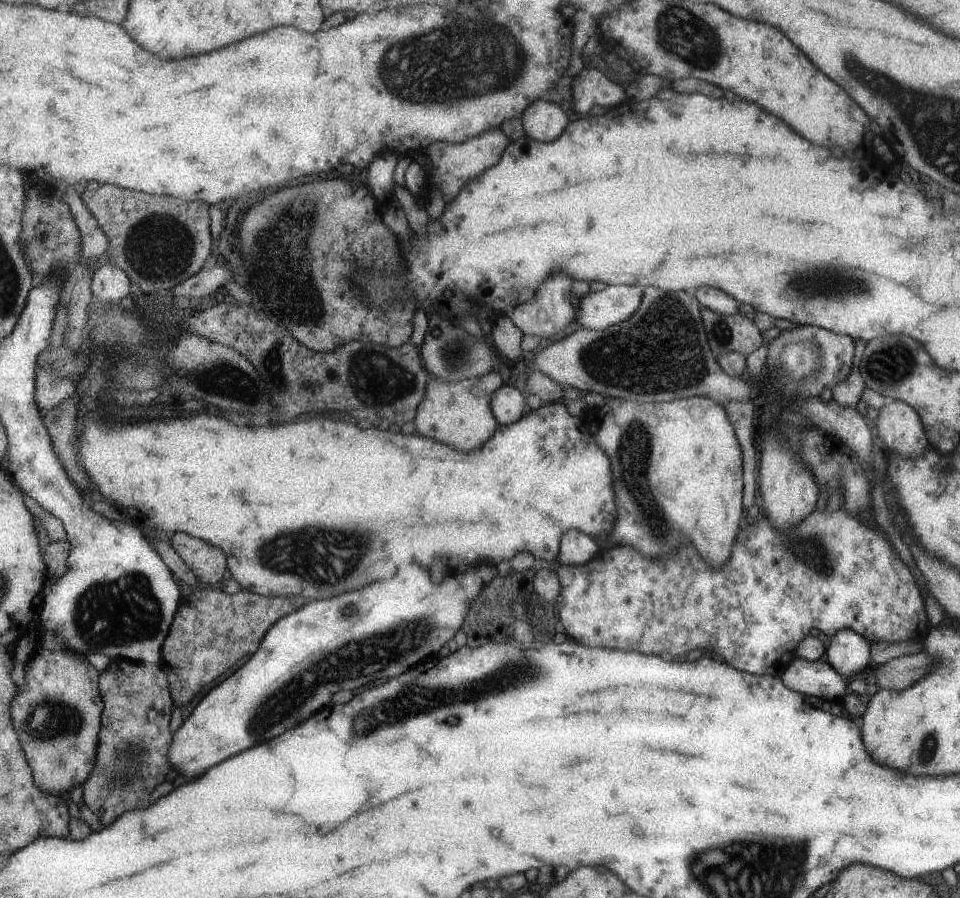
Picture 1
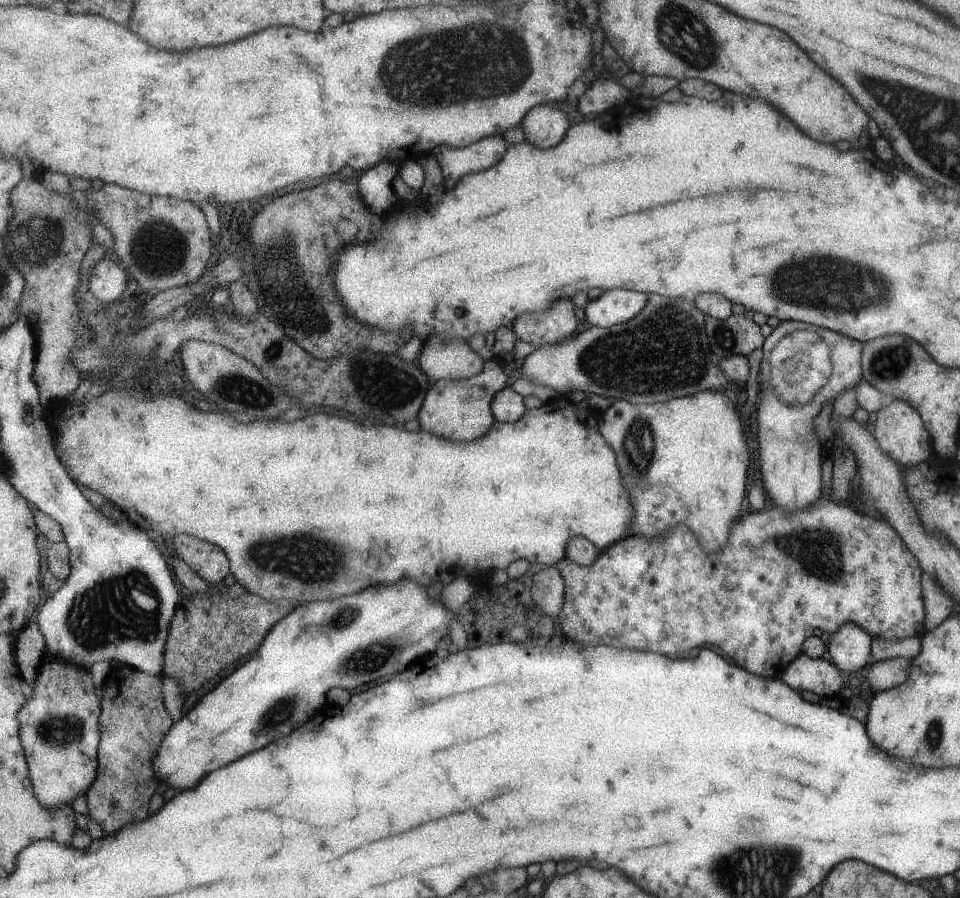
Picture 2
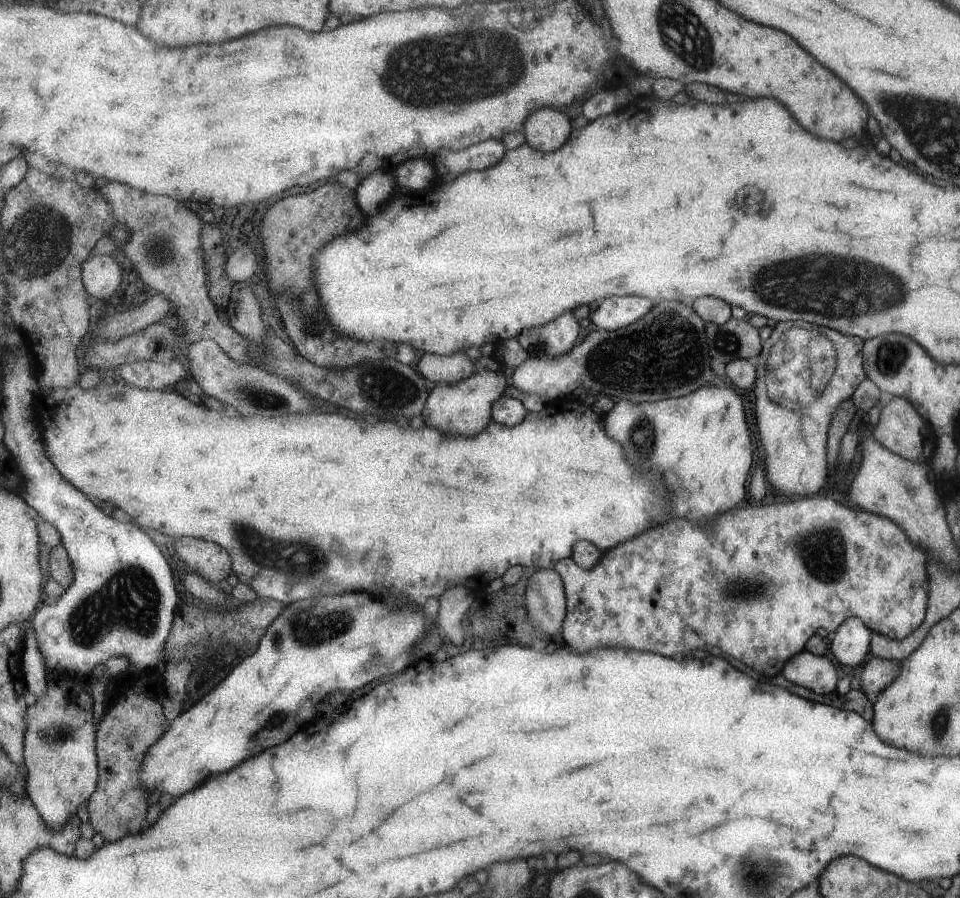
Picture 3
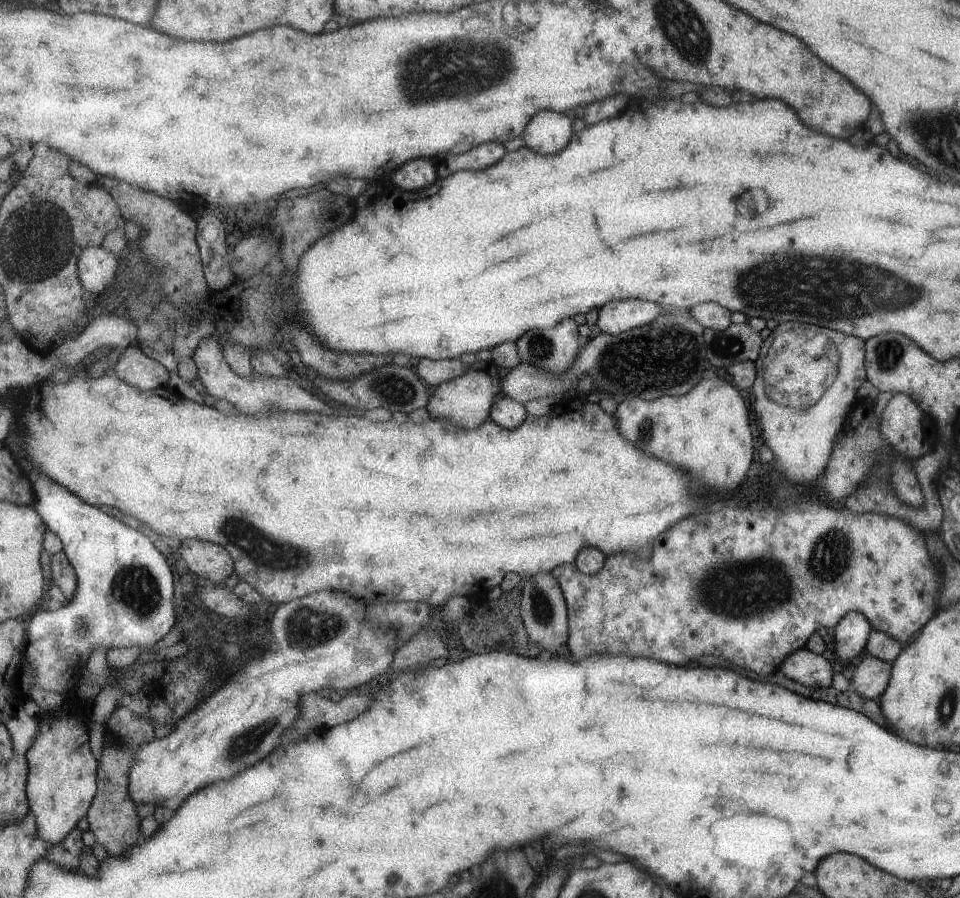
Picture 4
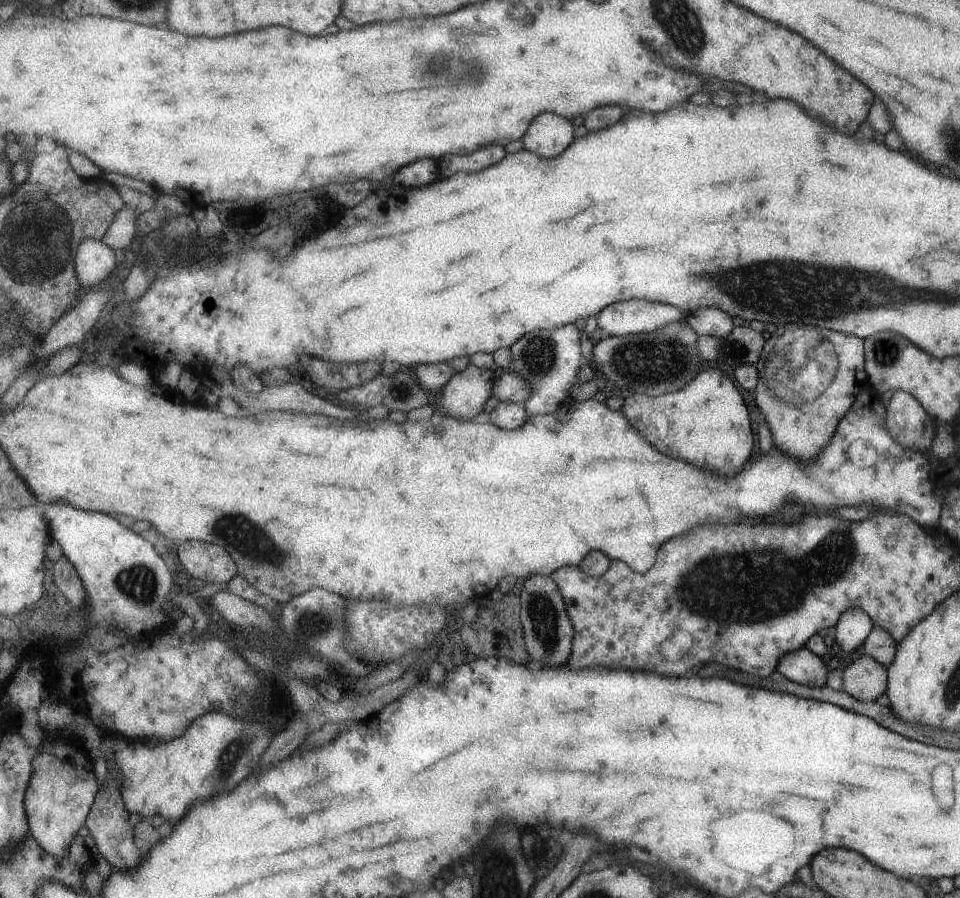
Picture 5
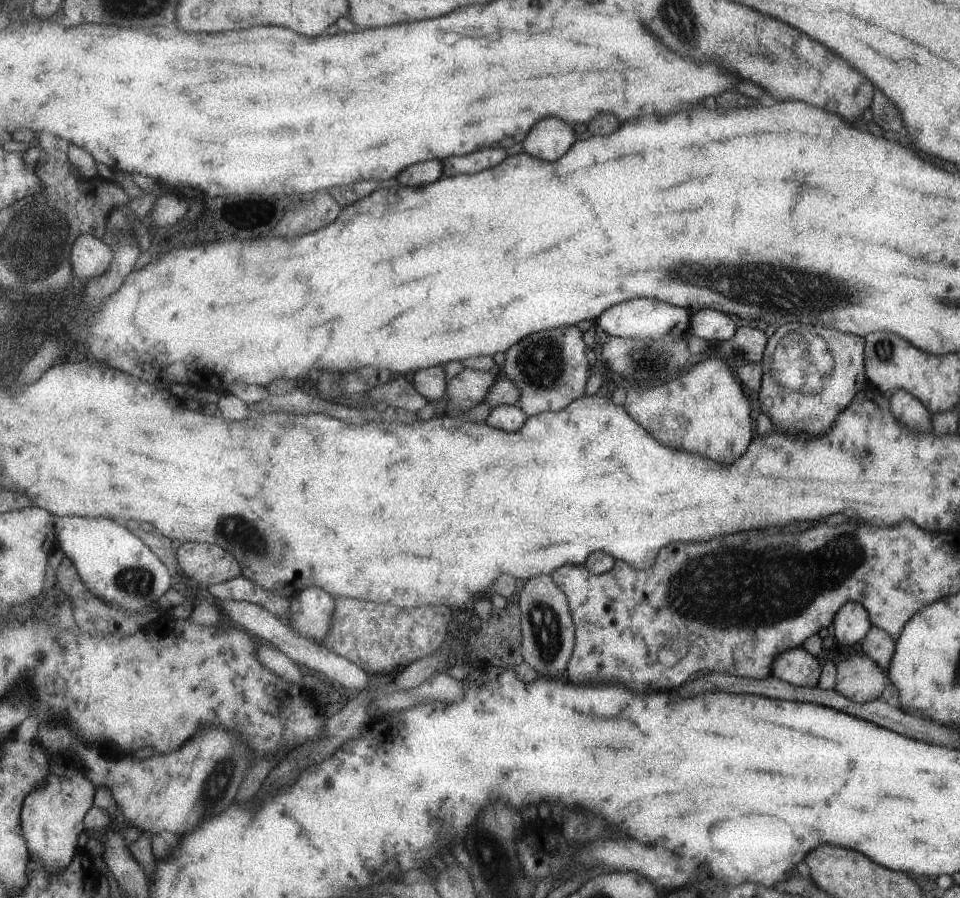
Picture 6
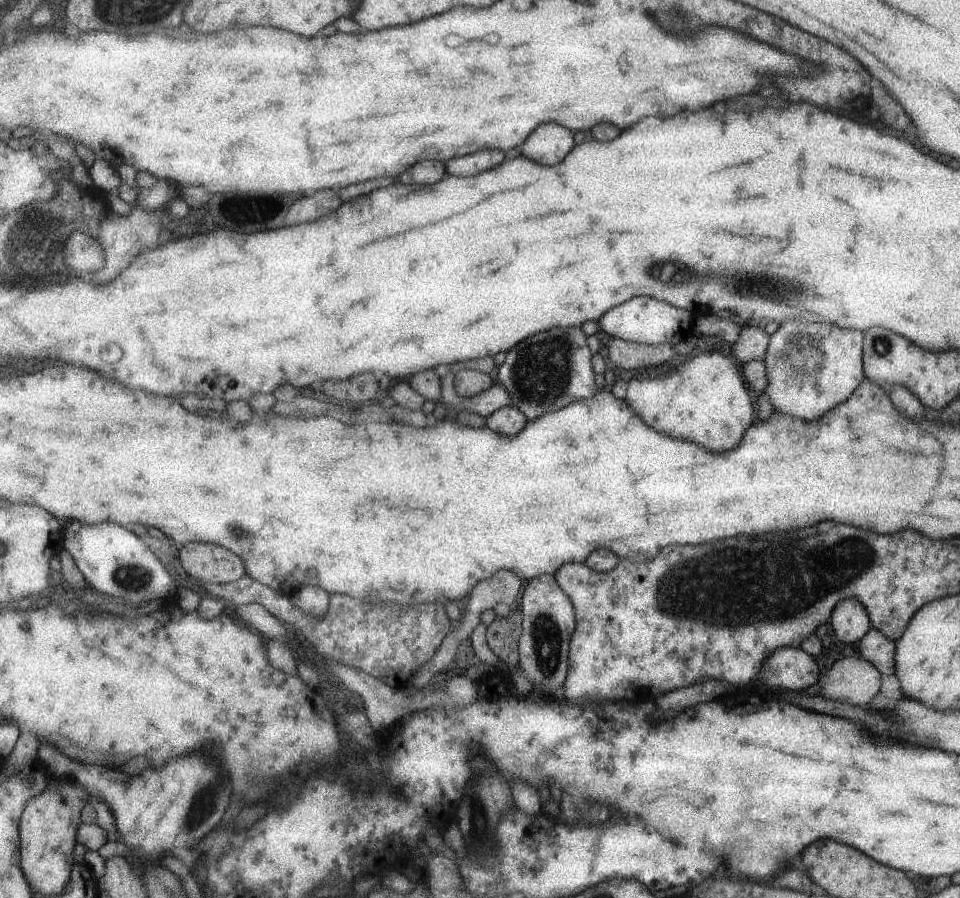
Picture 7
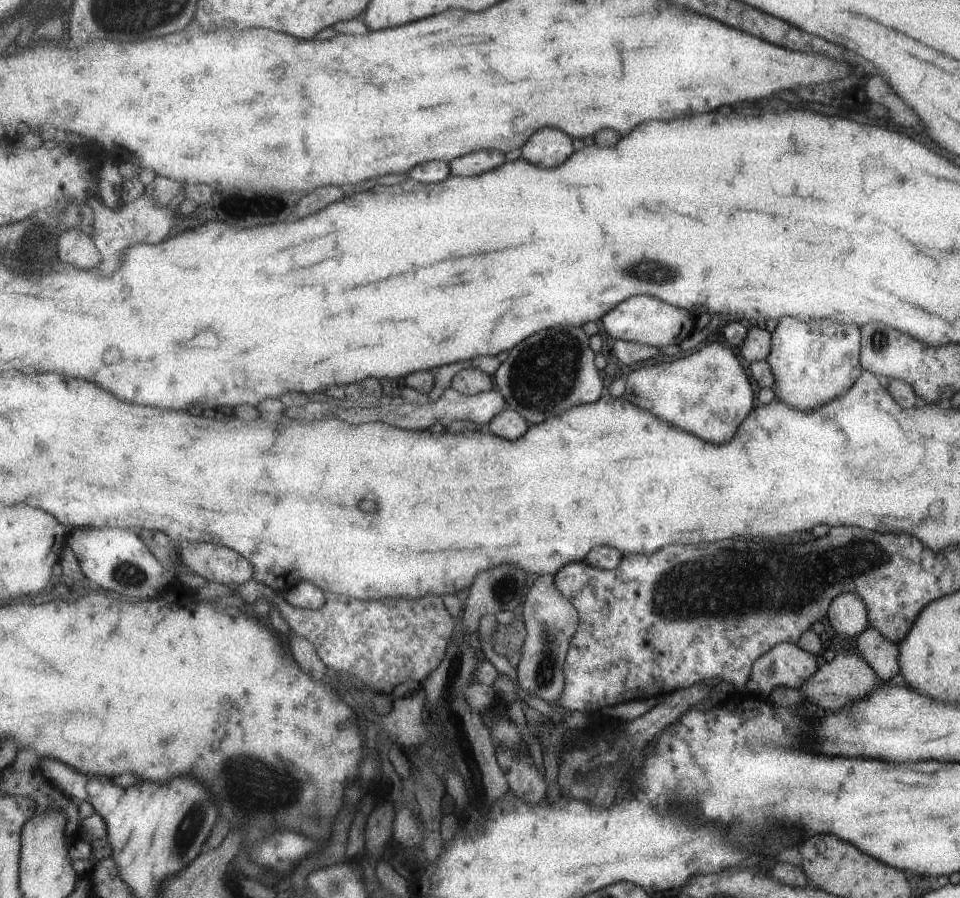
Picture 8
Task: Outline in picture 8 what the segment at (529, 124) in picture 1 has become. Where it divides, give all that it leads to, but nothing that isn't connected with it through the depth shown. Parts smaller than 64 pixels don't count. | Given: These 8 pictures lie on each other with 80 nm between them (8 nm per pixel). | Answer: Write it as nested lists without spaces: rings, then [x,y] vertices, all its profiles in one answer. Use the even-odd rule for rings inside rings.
[[[541,128],[537,134],[533,134],[533,138],[523,146],[521,152],[529,162],[537,166],[555,168],[575,152],[575,146],[573,138],[563,130]]]

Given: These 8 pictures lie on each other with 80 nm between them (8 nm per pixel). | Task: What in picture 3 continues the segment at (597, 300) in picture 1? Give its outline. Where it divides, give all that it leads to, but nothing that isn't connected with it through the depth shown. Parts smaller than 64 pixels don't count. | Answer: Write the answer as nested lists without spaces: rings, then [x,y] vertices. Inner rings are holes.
[[[611,296],[597,308],[597,312],[592,312],[589,318],[599,329],[614,331],[629,326],[639,317],[643,317],[650,311],[649,308],[651,302],[647,298]]]

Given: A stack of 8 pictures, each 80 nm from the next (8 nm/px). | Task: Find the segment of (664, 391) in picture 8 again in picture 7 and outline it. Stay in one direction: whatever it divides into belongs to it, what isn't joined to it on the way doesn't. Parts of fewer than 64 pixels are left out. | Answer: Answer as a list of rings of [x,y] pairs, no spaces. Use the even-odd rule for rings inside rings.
[[[701,352],[685,360],[685,364],[677,366],[671,374],[663,378],[630,380],[625,399],[655,430],[673,434],[673,438],[685,438],[687,442],[699,442],[697,446],[705,446],[705,450],[713,450],[713,452],[725,452],[729,448],[735,448],[743,432],[753,422],[751,398],[747,396],[747,388],[743,378],[739,376],[739,370],[733,366],[729,358],[717,352]]]

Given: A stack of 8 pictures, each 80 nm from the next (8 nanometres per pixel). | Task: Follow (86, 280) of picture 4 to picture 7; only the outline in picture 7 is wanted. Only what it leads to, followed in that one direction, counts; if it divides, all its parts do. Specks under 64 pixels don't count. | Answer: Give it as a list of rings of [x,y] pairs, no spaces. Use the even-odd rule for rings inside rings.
[[[77,231],[66,246],[67,264],[77,272],[97,272],[105,268],[106,250],[97,235]]]

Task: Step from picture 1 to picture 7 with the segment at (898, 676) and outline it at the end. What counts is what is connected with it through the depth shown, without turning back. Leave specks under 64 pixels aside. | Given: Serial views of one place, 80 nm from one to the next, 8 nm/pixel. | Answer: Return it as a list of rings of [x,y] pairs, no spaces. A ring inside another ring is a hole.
[[[847,656],[831,663],[828,670],[821,668],[818,678],[821,691],[817,695],[851,704],[851,706],[863,706],[879,692],[880,675],[880,672],[868,660]]]

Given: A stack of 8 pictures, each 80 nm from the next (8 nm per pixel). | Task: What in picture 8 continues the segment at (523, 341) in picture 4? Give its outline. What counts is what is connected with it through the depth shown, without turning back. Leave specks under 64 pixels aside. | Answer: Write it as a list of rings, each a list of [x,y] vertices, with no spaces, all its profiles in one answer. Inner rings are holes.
[[[557,326],[543,330],[511,350],[511,356],[502,362],[494,373],[498,389],[503,393],[508,407],[524,416],[531,425],[563,414],[566,410],[597,402],[607,392],[605,380],[595,364],[595,352],[589,344],[584,327]]]

